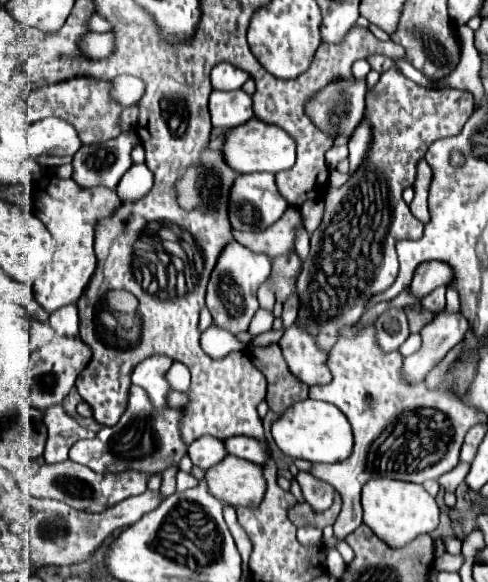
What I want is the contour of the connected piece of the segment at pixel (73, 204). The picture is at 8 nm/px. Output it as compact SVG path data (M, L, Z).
M52 177L42 191L38 193L36 199L36 217L48 227L56 241L56 253L52 261L52 269L44 273L36 283L34 283L34 293L38 303L48 311L56 311L64 305L76 303L92 273L96 267L96 257L94 257L94 225L100 217L112 213L118 205L118 195L112 189L106 187L96 187L96 189L86 189L74 183L74 179L60 179Z

